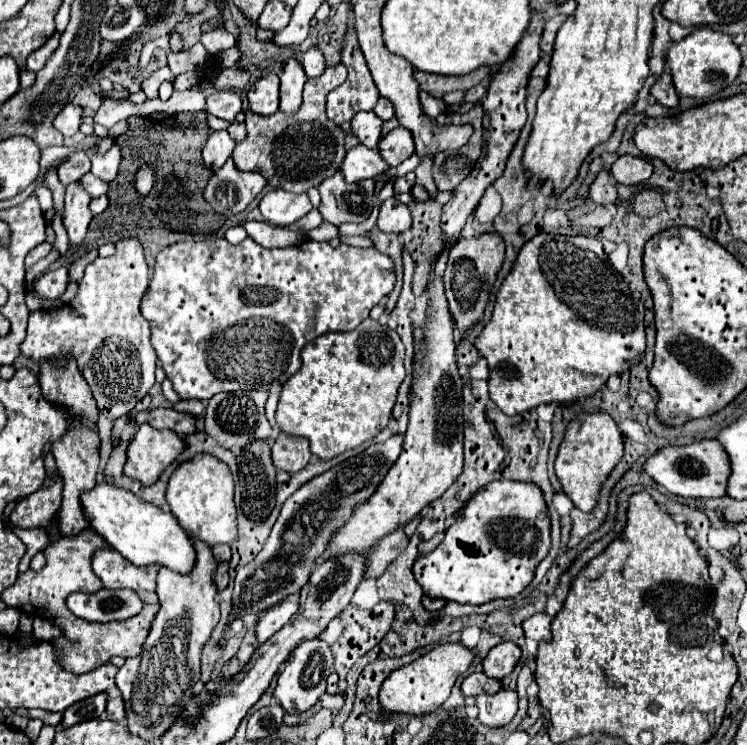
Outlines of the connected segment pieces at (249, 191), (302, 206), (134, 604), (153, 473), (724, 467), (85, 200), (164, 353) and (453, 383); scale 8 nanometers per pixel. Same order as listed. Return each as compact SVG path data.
M232 158L216 170L204 190L206 202L222 216L234 216L264 190L266 180L260 172L242 172L234 166Z
M270 190L258 204L266 222L274 226L286 226L306 216L312 210L308 194L288 194L284 190Z
M102 588L94 594L76 592L66 600L70 612L90 622L112 622L126 620L140 612L142 600L132 590L108 590Z
M142 424L128 446L124 474L132 480L140 480L144 486L156 484L160 474L184 452L184 448L186 442L180 434Z
M700 440L686 446L664 446L658 452L650 454L642 466L642 470L660 486L664 486L670 494L676 496L692 496L692 498L718 498L726 496L728 484L728 454L718 440Z
M76 180L66 188L66 208L64 208L64 226L68 230L70 244L80 244L86 236L88 224L92 220L92 212L88 208L92 196L84 190L82 182Z
M220 238L216 242L176 242L168 248L164 248L154 266L154 276L150 280L150 288L140 304L142 316L150 322L152 330L152 346L158 354L158 360L162 362L162 368L166 376L172 380L174 390L180 398L196 398L196 400L210 400L218 392L234 392L234 390L268 390L268 392L280 392L282 384L300 370L300 350L326 332L348 332L354 330L362 320L368 318L368 312L372 306L376 306L384 296L388 296L394 288L394 264L386 254L380 254L374 248L356 248L348 244L340 244L338 248L332 248L328 242L314 242L306 240L302 244L290 246L290 248L278 248L278 250L266 250L258 246L252 238L246 238L240 244L230 244L226 238Z
M436 260L430 262L430 282L426 286L428 308L426 318L418 326L422 332L414 342L414 362L412 362L412 384L410 384L410 420L404 434L402 454L388 470L386 478L374 492L374 496L354 508L354 516L336 530L332 542L324 550L318 562L342 556L346 550L362 552L372 548L380 538L396 530L398 524L406 524L416 514L422 512L432 500L440 498L452 482L460 476L464 466L464 418L462 418L462 378L456 366L456 342L452 314L444 296L442 278L434 274Z

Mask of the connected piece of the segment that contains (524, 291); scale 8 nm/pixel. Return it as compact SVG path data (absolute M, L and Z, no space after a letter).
M540 232L522 246L508 278L500 284L492 320L478 334L474 346L490 368L490 398L504 414L514 416L540 404L574 402L592 396L624 364L634 364L642 358L646 348L644 304L608 262L598 238Z

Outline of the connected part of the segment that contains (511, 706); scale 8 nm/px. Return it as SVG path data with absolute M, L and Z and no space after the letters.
M506 688L496 694L480 694L476 696L476 706L480 710L478 718L482 724L492 728L506 726L518 712L518 694Z

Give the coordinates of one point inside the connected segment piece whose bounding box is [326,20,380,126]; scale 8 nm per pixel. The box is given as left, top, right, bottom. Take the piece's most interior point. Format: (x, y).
(358, 93)

